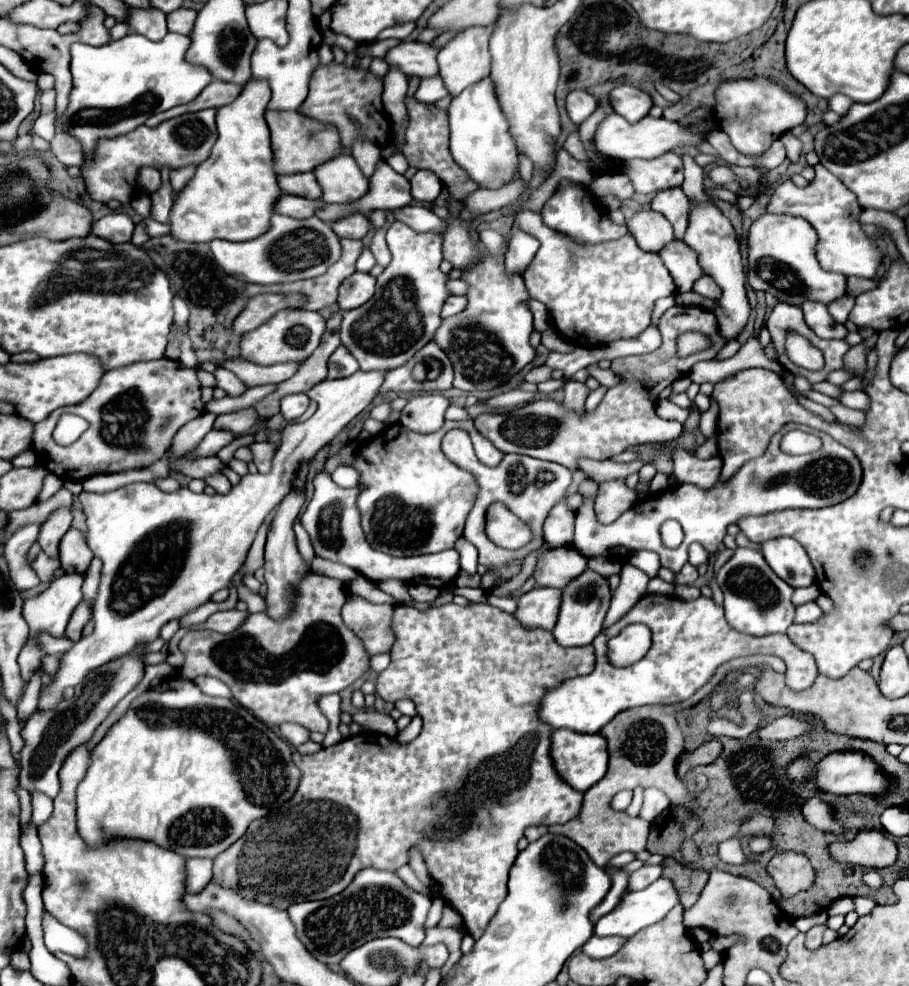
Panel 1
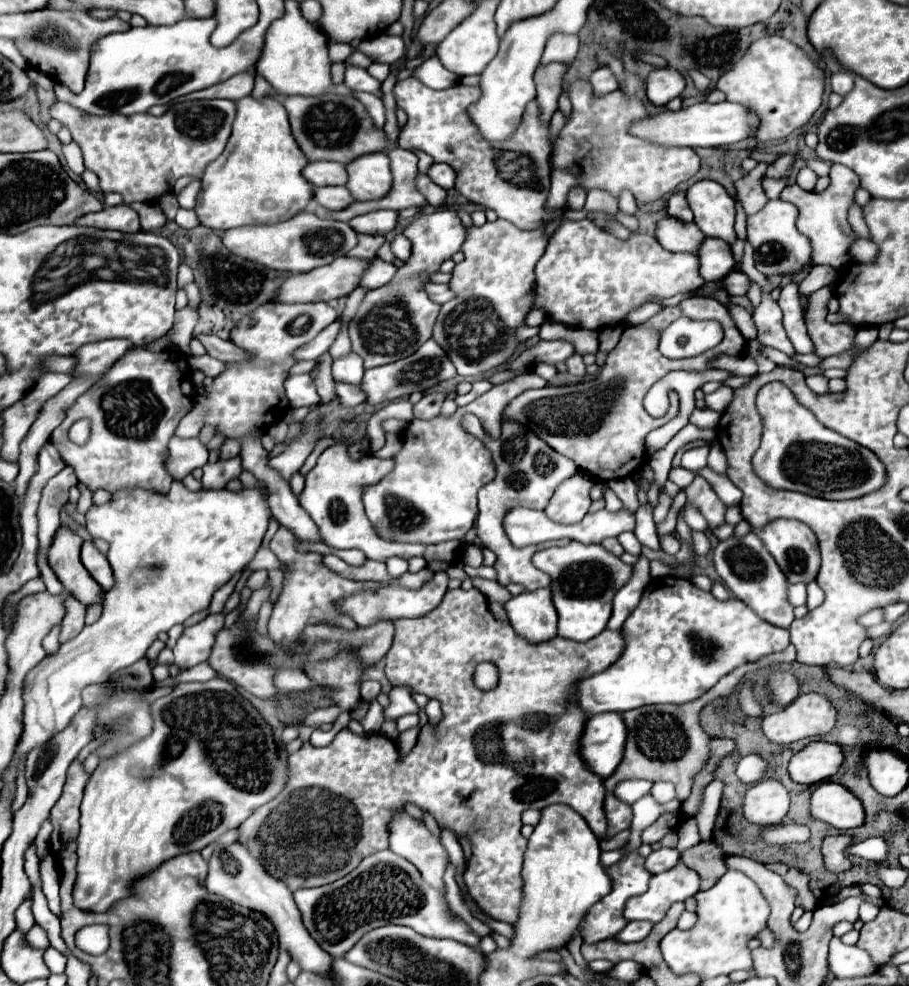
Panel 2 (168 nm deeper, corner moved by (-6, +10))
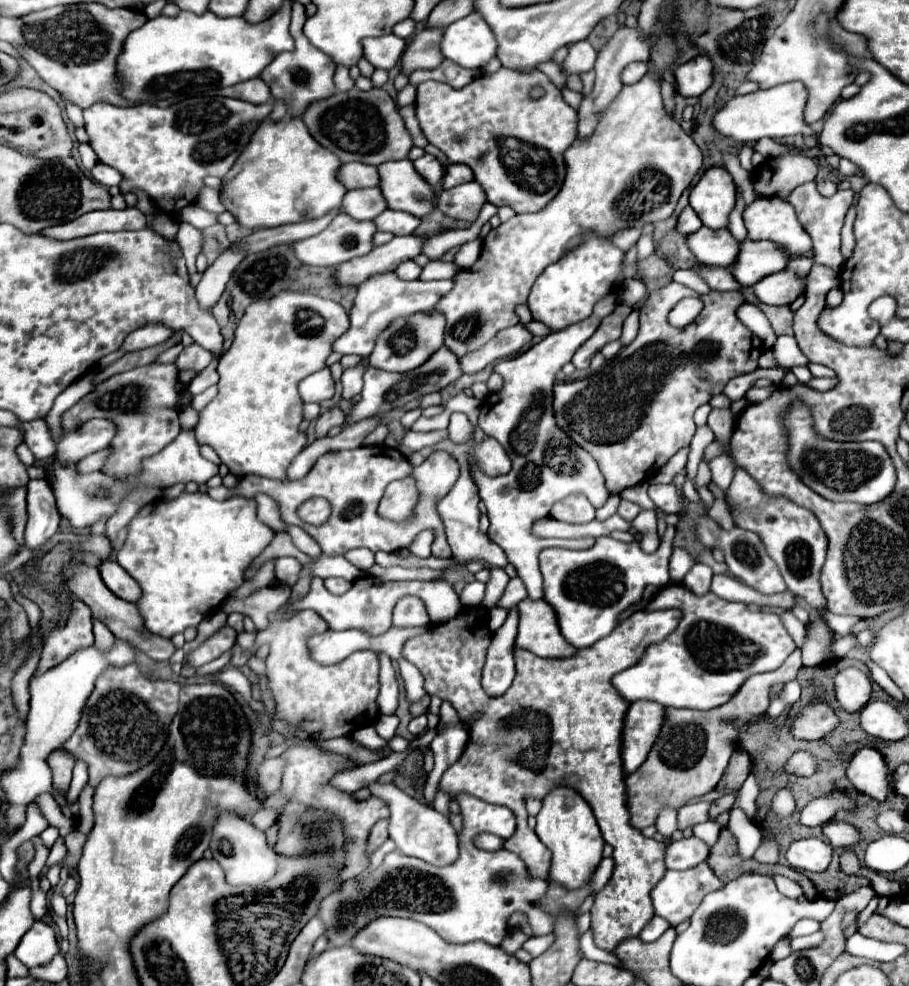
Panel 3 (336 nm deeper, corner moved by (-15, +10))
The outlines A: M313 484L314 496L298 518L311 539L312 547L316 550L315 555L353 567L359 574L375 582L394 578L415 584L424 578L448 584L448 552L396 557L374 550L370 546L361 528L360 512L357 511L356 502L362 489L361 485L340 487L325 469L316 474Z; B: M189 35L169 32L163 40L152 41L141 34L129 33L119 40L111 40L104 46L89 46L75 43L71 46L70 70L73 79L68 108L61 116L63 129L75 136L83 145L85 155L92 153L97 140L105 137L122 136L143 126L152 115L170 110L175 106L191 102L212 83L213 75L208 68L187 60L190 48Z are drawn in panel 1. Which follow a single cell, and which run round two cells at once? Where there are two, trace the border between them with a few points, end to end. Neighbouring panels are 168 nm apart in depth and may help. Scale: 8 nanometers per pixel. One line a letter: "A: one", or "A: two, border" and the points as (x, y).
A: one
B: one

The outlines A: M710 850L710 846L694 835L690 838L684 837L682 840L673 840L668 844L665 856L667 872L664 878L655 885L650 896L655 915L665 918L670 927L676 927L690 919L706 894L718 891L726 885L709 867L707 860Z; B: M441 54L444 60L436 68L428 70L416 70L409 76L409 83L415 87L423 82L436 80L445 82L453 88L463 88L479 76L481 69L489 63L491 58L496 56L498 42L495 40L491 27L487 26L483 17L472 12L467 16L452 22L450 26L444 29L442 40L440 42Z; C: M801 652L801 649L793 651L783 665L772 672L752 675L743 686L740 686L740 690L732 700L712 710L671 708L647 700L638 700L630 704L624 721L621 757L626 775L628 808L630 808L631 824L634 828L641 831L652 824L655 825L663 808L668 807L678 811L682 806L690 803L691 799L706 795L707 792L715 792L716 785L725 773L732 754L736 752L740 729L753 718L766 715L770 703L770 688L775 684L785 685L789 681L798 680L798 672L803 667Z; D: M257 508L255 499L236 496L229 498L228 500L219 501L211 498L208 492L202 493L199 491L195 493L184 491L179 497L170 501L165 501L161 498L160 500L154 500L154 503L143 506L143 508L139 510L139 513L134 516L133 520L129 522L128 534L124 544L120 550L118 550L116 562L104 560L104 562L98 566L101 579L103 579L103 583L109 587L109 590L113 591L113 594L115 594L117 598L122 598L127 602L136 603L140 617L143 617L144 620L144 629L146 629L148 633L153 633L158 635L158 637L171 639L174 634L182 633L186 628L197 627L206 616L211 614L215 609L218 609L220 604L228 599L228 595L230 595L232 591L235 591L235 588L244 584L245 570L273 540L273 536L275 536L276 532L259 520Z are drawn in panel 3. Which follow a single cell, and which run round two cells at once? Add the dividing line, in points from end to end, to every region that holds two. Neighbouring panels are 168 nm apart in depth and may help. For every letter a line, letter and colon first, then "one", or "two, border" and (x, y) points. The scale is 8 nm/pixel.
A: two, border (706, 861), (686, 869), (667, 869)
B: two, border (444, 59), (450, 59), (464, 67), (479, 70)
C: two, border (666, 707), (662, 728), (646, 758), (635, 771), (626, 775)
D: two, border (116, 561), (138, 584), (140, 594), (136, 603)

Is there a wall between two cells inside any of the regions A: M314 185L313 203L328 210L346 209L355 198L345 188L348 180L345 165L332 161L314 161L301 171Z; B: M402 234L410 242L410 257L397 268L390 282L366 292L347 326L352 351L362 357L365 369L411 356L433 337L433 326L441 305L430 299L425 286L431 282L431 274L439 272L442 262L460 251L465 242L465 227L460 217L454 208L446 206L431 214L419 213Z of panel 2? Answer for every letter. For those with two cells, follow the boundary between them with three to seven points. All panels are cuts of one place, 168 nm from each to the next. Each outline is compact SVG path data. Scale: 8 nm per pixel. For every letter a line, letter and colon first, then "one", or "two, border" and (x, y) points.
A: two, border (344, 185), (329, 185), (314, 187)
B: one

